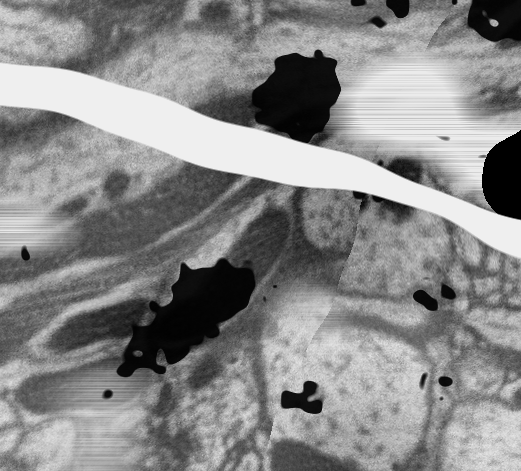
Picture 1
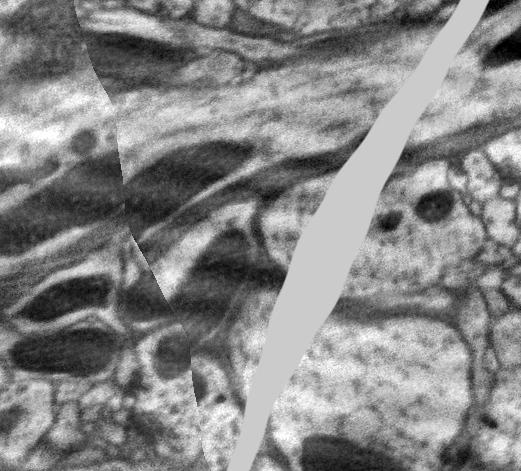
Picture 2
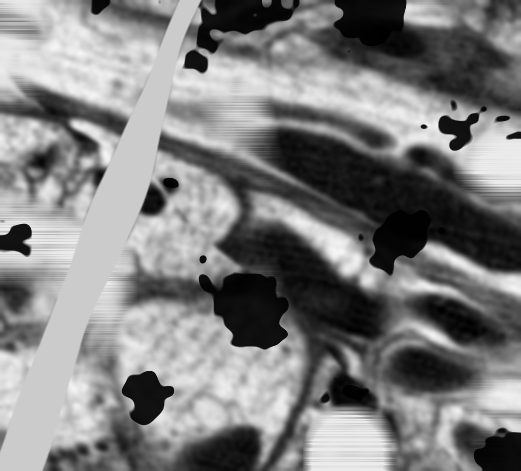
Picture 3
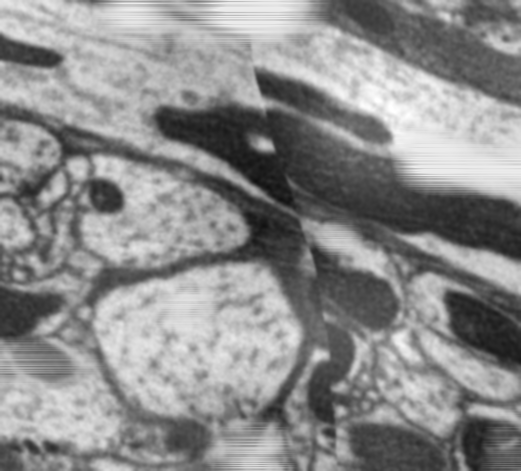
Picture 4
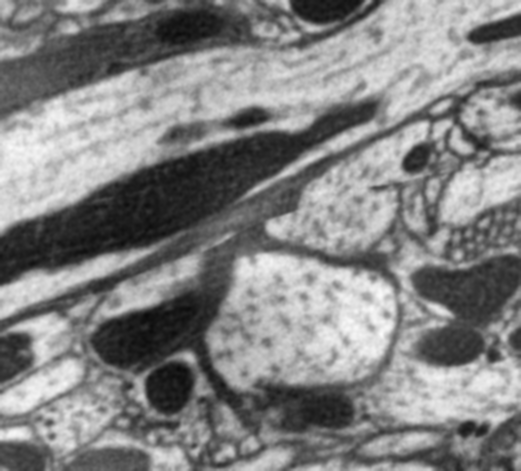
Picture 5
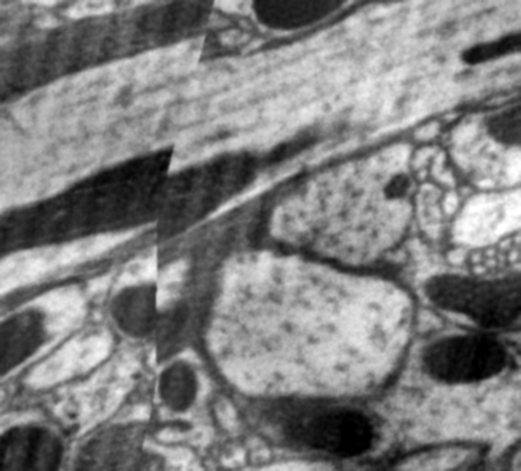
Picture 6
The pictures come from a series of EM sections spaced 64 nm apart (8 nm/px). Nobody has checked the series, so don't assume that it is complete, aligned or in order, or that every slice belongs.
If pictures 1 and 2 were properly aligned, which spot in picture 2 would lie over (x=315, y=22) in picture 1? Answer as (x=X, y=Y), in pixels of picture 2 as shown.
(x=297, y=69)

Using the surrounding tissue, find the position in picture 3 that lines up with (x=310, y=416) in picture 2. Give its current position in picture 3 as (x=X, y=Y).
(x=253, y=407)

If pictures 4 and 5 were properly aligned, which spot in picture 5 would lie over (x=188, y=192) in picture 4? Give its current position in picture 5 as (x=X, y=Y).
(x=350, y=170)

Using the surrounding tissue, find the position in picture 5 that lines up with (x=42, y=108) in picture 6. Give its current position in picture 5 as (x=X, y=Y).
(x=63, y=115)

